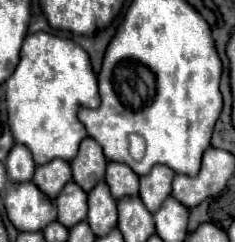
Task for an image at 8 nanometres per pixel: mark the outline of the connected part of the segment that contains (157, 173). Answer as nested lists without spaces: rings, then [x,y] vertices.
[[[163,164],[153,166],[153,170],[141,178],[139,196],[149,212],[157,212],[163,200],[171,194],[173,178],[175,178],[175,172]]]

